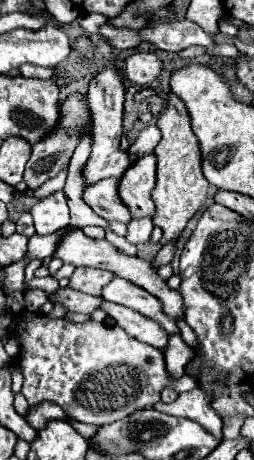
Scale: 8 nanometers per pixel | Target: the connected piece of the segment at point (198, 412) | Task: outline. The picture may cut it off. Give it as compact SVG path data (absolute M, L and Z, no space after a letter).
M193 388L185 394L179 394L173 404L159 402L159 404L155 404L155 408L175 414L175 416L187 416L189 420L199 422L211 434L217 434L223 440L221 416L211 408L211 396L207 396L207 392L203 392L203 388Z

